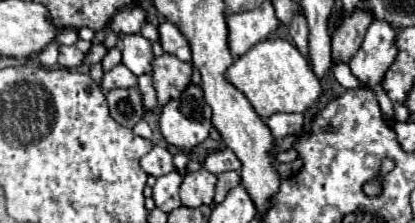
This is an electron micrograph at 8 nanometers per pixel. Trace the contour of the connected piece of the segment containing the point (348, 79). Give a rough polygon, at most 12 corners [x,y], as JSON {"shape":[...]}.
{"shape":[[347,63],[335,65],[333,71],[339,85],[357,89],[361,83],[353,77]]}

